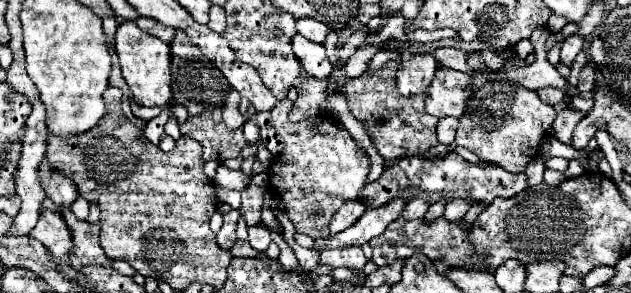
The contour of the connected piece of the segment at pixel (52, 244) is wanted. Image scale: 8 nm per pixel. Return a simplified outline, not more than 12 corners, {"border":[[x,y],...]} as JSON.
{"border":[[44,209],[30,237],[40,241],[56,263],[70,263],[66,223]]}

